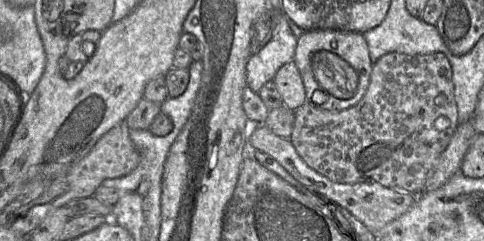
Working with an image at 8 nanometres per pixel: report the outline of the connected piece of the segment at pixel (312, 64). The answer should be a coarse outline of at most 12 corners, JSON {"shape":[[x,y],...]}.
{"shape":[[303,32],[293,61],[306,103],[332,112],[363,98],[363,34]]}

